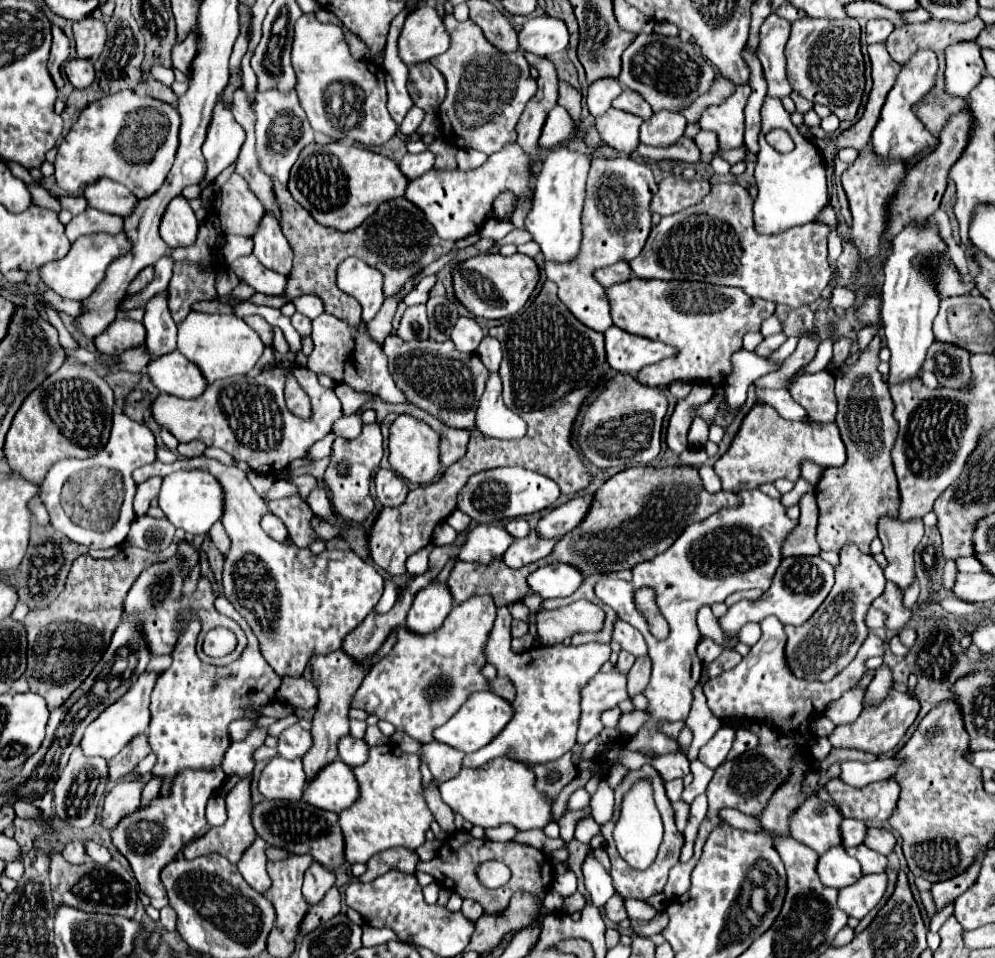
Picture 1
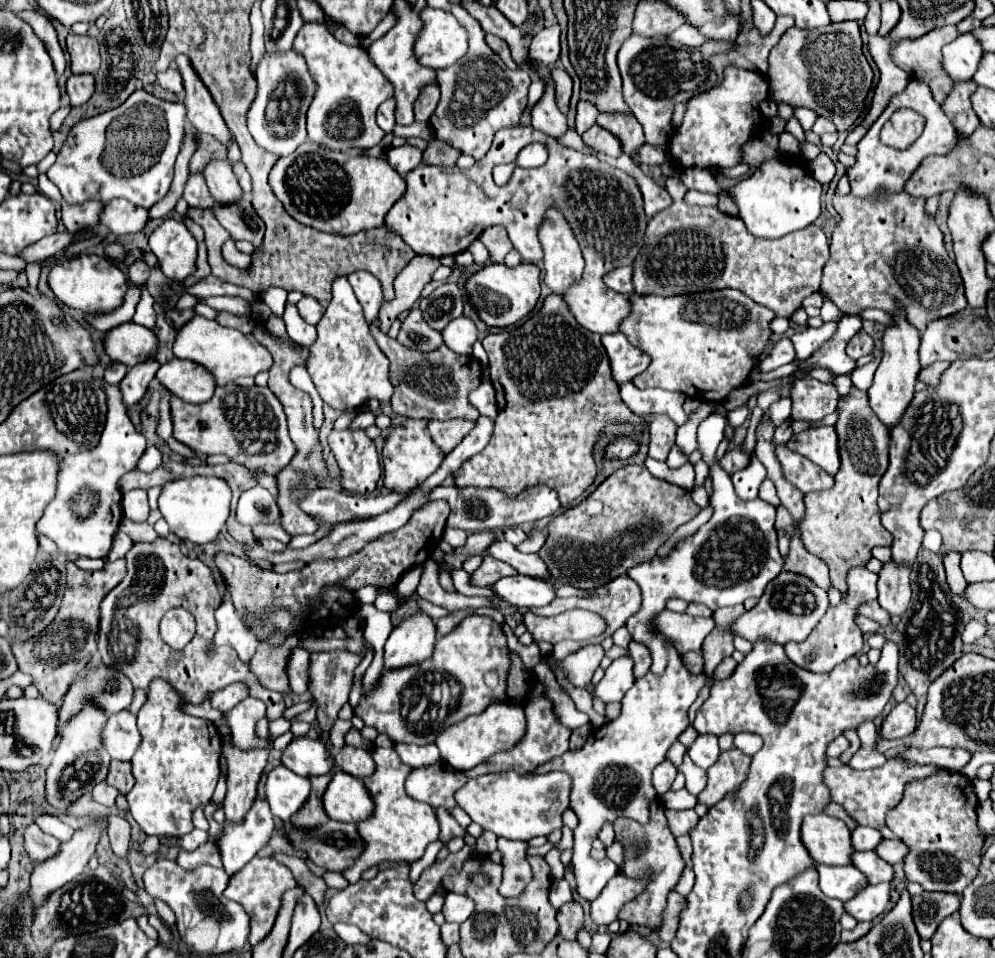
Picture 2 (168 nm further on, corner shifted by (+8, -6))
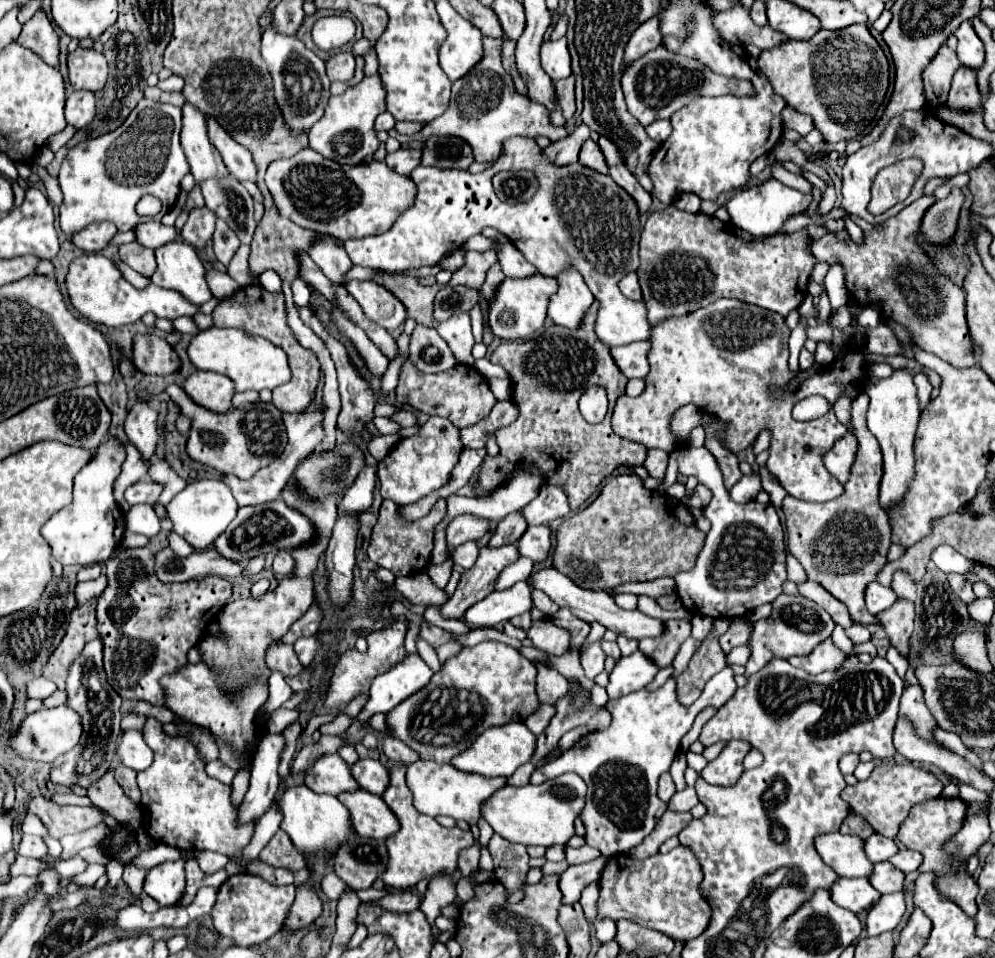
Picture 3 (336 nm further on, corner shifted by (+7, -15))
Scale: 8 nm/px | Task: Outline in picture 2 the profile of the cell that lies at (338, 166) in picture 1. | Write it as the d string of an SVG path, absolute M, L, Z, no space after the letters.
M303 143L295 153L281 157L271 169L269 185L293 219L339 235L379 227L391 205L405 193L403 177L387 161L367 155L351 157L315 143Z

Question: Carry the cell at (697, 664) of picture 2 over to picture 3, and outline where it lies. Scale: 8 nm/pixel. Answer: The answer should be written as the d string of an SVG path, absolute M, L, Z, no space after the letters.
M718 638L704 640L696 656L692 656L688 668L678 676L678 682L676 682L678 700L684 706L690 706L692 700L696 700L702 694L704 684L714 674L718 674L724 666L726 666L726 654L722 652Z

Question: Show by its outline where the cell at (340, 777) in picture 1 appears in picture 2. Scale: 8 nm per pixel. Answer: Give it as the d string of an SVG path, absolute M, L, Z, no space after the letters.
M337 771L323 795L323 809L333 821L359 823L371 815L373 799L361 779Z

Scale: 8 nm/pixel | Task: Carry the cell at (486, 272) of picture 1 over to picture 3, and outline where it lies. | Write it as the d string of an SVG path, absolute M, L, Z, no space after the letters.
M534 274L528 278L516 278L516 280L504 280L498 286L498 292L494 296L494 302L488 308L488 320L494 336L504 340L528 339L538 328L542 328L546 320L546 308L548 298L556 292L558 284L556 278Z

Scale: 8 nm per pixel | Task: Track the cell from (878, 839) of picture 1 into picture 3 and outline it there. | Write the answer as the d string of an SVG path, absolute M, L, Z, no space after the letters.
M900 850L896 856L890 858L890 862L904 874L910 874L910 872L918 870L918 866L922 864L922 856L920 856L920 852L914 852L914 850Z

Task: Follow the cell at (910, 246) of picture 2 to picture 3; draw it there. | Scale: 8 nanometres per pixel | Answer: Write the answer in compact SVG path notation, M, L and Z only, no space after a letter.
M922 196L904 210L900 210L896 216L888 218L884 224L880 224L874 232L864 234L864 244L854 244L848 236L846 230L836 232L834 236L822 236L818 242L814 242L812 252L818 260L824 260L828 264L834 264L838 260L844 266L846 274L846 290L848 290L848 302L854 306L868 306L872 302L880 302L882 312L886 318L900 322L908 326L916 338L916 344L942 358L954 368L972 368L978 364L974 352L972 352L972 338L968 332L966 324L966 294L960 286L952 284L946 276L940 276L936 266L930 262L930 258L922 252L918 246L918 230L920 230L920 220L924 216L924 210L934 202L934 196Z

